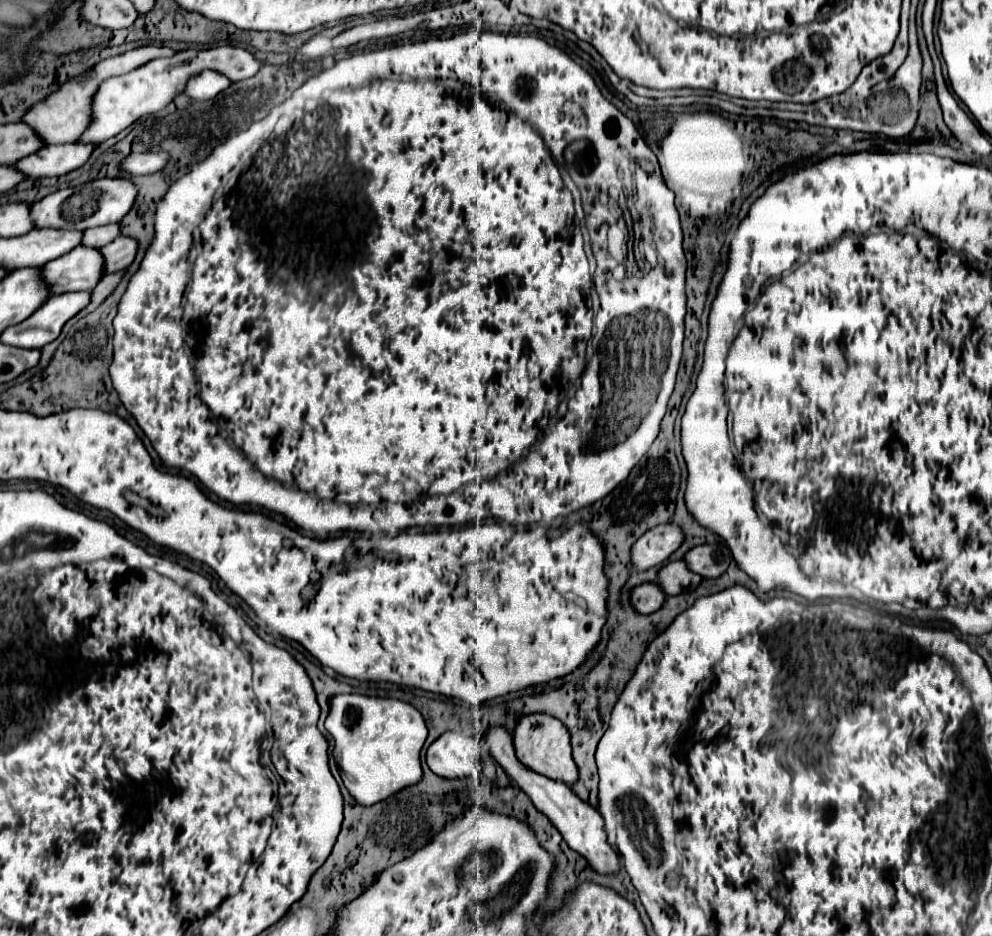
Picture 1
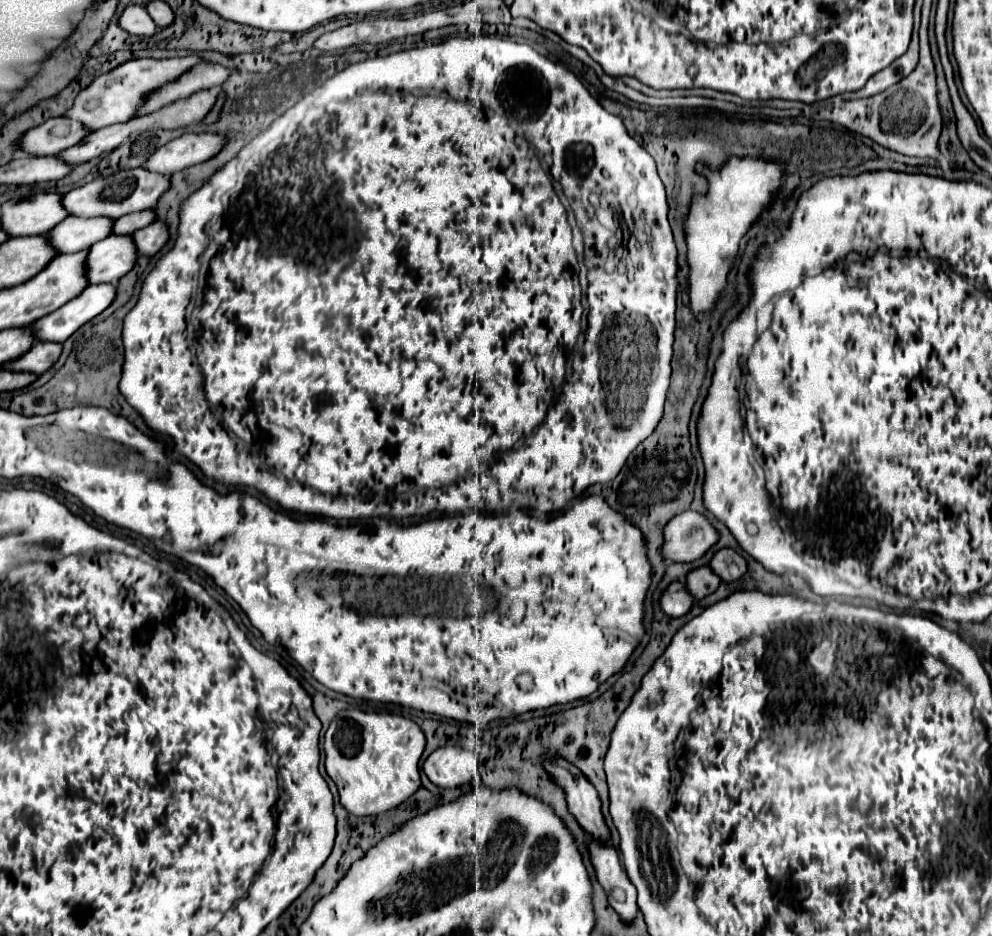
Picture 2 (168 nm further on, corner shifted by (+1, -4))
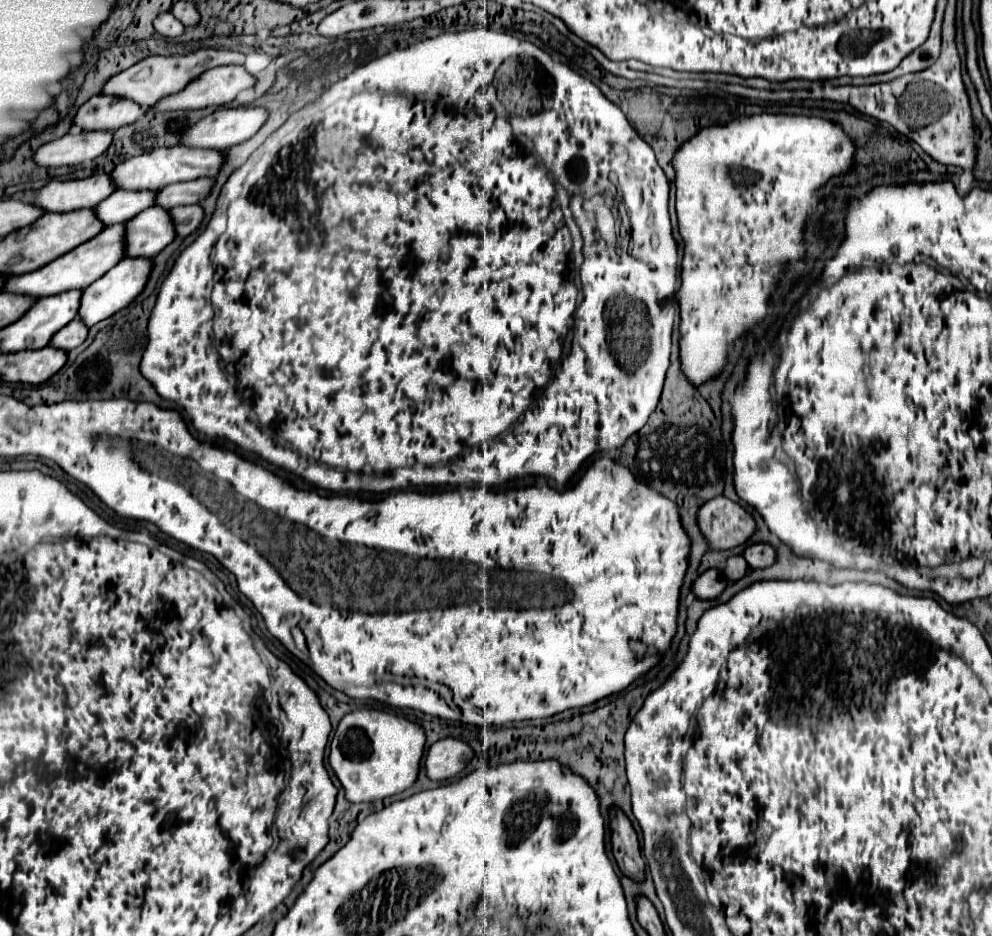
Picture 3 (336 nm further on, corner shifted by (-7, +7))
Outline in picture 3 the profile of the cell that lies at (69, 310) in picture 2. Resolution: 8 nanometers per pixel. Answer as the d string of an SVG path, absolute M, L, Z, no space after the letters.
M124 258L120 264L116 264L100 280L96 280L94 284L90 284L84 290L78 318L82 318L84 324L94 326L94 324L110 318L112 314L120 312L128 304L132 304L136 300L136 296L144 290L146 282L148 282L148 278L152 274L152 268L154 268L154 260L150 260L150 258Z

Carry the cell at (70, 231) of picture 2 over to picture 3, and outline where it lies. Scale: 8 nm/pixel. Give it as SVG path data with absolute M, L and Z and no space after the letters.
M116 190L112 196L108 196L108 200L98 204L96 208L100 208L100 216L104 216L104 220L108 220L108 226L110 226L116 222L130 220L132 216L140 214L144 208L154 206L156 194L158 190L150 190L150 192L148 190L146 192Z

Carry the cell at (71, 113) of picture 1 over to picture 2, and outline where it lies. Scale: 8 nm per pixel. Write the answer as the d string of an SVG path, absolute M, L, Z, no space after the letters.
M186 55L186 57L170 57L170 59L130 59L122 65L118 65L114 71L108 71L100 77L96 77L84 91L80 91L74 99L74 105L64 113L68 119L76 119L90 131L104 129L108 125L124 123L134 113L136 105L142 101L142 97L162 87L164 83L180 77L184 71L188 71L192 65L200 63L202 59L198 55Z

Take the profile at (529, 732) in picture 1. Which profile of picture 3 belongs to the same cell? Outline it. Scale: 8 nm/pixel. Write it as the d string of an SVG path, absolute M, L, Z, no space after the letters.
M620 810L610 812L610 828L612 828L612 852L624 876L644 882L646 880L646 862L638 844L636 830L630 820Z

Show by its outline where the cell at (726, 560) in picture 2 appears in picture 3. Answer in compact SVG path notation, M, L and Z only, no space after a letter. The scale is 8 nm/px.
M752 544L744 550L744 554L750 568L768 568L776 562L776 548L770 544Z

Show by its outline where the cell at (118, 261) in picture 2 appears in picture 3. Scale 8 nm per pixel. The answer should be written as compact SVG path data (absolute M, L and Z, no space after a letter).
M152 206L128 222L126 256L154 258L176 238L172 216L162 206Z

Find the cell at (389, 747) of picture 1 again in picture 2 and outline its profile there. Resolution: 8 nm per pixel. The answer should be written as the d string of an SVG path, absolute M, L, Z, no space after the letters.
M338 711L326 731L326 773L334 779L340 803L352 815L376 815L398 807L420 787L418 761L426 747L424 731L396 713Z

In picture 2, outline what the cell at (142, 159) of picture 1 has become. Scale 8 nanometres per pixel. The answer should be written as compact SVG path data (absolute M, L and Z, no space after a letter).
M186 133L150 155L150 159L144 163L144 169L160 175L172 175L184 167L192 167L204 159L210 159L216 155L216 151L220 151L220 143L224 143L224 137L220 135Z

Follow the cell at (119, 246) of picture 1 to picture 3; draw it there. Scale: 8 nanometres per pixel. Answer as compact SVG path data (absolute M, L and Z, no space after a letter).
M200 204L194 206L176 206L170 210L170 216L174 220L176 232L180 238L190 236L204 220L204 208Z

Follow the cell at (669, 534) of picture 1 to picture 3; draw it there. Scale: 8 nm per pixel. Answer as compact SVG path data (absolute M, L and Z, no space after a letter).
M726 496L708 500L698 512L698 524L714 550L736 548L756 532L756 520Z

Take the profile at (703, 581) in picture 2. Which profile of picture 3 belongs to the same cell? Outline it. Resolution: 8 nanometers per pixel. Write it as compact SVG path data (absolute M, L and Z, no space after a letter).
M734 556L734 558L728 558L728 562L726 562L726 568L724 568L724 574L732 580L732 582L736 582L736 580L740 580L740 578L744 578L746 574L748 574L748 562L744 560L744 556Z

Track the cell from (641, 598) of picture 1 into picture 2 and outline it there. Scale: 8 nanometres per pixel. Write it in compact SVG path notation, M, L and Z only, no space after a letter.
M674 581L666 587L666 591L660 595L660 607L668 617L680 617L686 615L692 607L694 599L684 589L682 581Z

